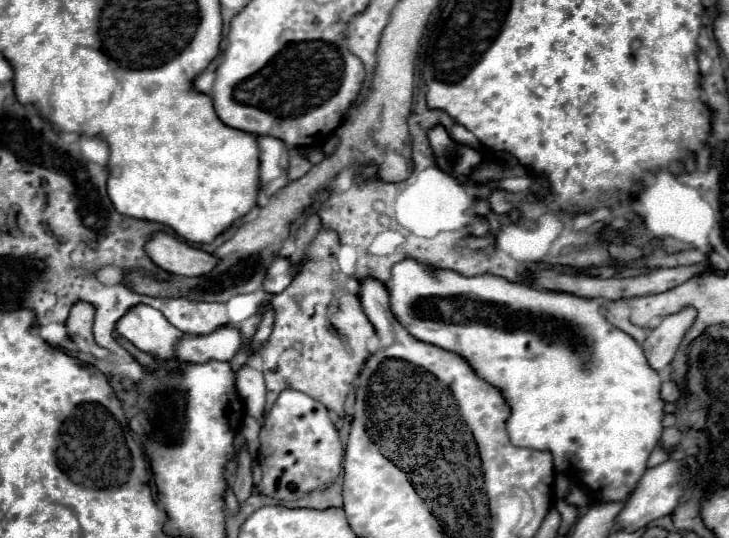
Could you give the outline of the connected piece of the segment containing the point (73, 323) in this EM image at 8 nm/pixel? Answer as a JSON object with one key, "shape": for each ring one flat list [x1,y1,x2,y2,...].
{"shape":[[77,303,71,309,71,315,67,319,67,331,69,335,79,335,87,343,93,345,93,307,89,303]]}

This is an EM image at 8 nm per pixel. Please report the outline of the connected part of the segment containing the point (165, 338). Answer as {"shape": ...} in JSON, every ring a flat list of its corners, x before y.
{"shape":[[151,305,131,307,115,325,117,333,129,339,141,351,153,355,157,361,169,361,175,357,177,341,183,333,173,327,165,315]]}

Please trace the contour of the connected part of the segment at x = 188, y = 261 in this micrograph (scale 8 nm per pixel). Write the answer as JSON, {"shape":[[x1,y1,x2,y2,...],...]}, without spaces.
{"shape":[[155,231,147,239,145,253,157,267,169,273,181,273,181,277,197,277,197,273,209,273,217,265,211,253,195,249,165,231]]}

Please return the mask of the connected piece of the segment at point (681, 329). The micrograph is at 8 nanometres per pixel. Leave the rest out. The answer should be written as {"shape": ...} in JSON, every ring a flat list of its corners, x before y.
{"shape":[[685,307,679,313,667,315,657,329,649,331,643,343,643,351,653,369,661,371,671,363,671,359,679,349,679,343,683,341,685,333,691,329,695,317,697,311,693,307]]}

